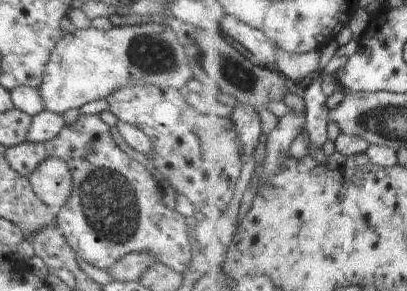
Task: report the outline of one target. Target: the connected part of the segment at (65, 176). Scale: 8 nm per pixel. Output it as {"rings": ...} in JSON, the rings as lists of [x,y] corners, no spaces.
{"rings":[[[55,155],[43,160],[28,179],[33,192],[55,212],[65,204],[72,193],[72,172],[68,164]]]}

